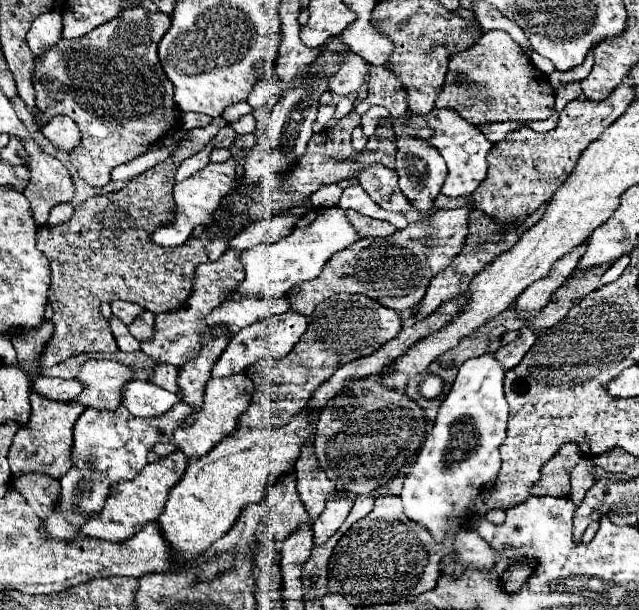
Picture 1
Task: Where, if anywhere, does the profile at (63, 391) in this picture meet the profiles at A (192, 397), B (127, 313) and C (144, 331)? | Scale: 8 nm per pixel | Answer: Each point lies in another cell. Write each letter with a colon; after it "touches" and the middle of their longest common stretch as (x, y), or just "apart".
A: apart
B: apart
C: apart

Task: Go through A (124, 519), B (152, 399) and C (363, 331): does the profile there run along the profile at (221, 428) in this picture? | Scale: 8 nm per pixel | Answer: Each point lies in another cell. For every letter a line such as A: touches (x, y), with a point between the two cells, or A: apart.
A: touches (185, 454)
B: apart
C: touches (251, 396)

